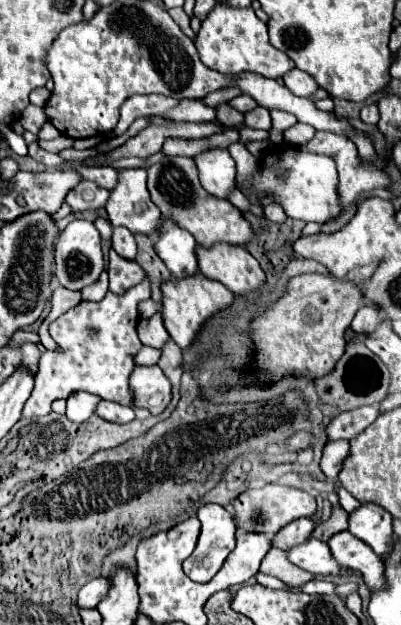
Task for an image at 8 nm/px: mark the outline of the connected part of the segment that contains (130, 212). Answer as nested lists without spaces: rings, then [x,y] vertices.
[[[144,169],[120,171],[118,185],[110,193],[106,211],[112,225],[122,225],[132,233],[144,233],[150,237],[156,237],[164,223],[160,209],[150,199]]]

